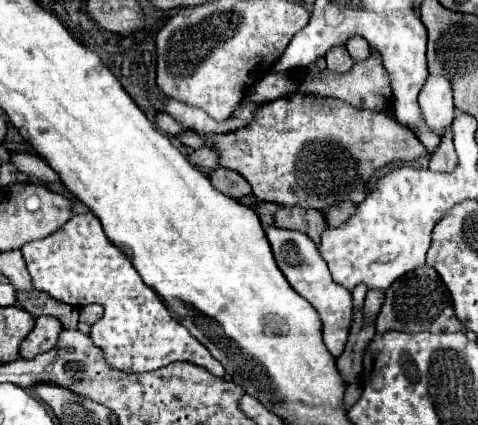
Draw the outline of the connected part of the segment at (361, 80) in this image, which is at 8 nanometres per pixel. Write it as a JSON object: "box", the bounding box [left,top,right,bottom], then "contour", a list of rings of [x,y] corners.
{"box":[295,53,393,111],"contour":[[[371,53],[369,59],[355,63],[353,69],[345,75],[335,75],[331,71],[317,71],[315,65],[307,67],[303,71],[295,71],[295,81],[299,83],[299,93],[307,95],[323,95],[323,97],[335,97],[341,101],[351,103],[357,109],[369,109],[369,111],[387,111],[393,109],[393,93],[389,87],[389,77],[383,69],[381,57],[377,53]]]}

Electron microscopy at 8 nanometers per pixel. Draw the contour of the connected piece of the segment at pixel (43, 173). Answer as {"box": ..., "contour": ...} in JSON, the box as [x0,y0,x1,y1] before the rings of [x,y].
{"box":[11,151,59,183],"contour":[[[13,151],[11,153],[11,163],[21,171],[25,173],[27,177],[31,179],[39,179],[43,183],[53,183],[53,181],[59,181],[59,175],[37,155],[31,155],[31,153],[17,153]]]}

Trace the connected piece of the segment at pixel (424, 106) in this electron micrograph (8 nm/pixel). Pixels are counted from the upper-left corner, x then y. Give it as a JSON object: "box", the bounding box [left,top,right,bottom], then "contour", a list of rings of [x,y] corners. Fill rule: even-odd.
{"box":[419,75,455,135],"contour":[[[429,75],[425,87],[419,93],[419,109],[425,125],[441,135],[455,119],[449,81],[441,75]]]}

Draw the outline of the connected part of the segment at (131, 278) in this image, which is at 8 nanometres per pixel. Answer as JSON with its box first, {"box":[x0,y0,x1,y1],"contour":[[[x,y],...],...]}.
{"box":[21,213,225,377],"contour":[[[93,213],[73,215],[57,233],[45,237],[41,241],[25,243],[21,247],[21,251],[23,251],[25,263],[27,263],[29,275],[33,279],[33,285],[37,289],[47,291],[53,299],[59,299],[67,305],[85,307],[89,303],[99,303],[105,307],[103,319],[99,319],[97,323],[91,325],[89,337],[95,343],[95,347],[99,347],[103,351],[103,357],[105,357],[109,367],[125,371],[125,373],[147,373],[147,371],[161,369],[161,367],[175,363],[175,361],[189,361],[189,363],[203,367],[219,377],[225,375],[223,365],[181,323],[177,323],[171,317],[171,313],[167,311],[163,301],[143,283],[143,279],[135,271],[131,259],[127,255],[123,255],[123,251],[119,251],[107,239],[99,219]]]}

